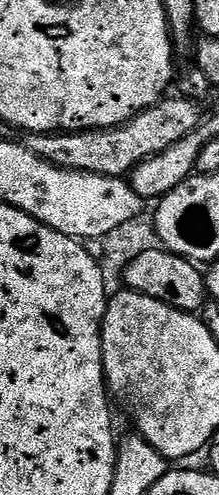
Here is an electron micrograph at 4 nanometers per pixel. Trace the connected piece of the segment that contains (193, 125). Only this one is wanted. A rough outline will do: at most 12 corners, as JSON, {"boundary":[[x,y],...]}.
{"boundary":[[166,97],[120,127],[25,133],[21,146],[68,171],[125,177],[202,122]]}

